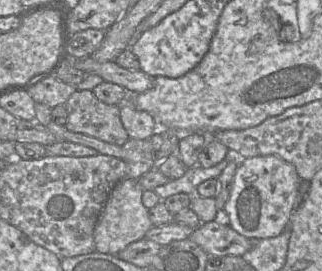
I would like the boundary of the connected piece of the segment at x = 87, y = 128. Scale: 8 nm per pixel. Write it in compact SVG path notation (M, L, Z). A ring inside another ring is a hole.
M91 90L75 91L65 106L68 118L64 126L69 131L118 146L123 146L129 139L120 119L119 106L101 102Z

